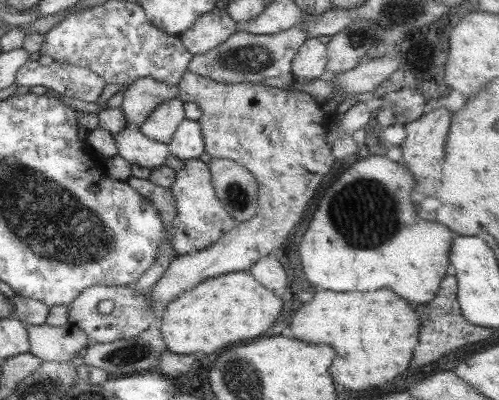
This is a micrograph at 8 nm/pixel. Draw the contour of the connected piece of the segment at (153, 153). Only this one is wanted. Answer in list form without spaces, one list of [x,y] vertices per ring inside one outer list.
[[[127,127],[114,135],[114,144],[118,156],[129,164],[138,164],[142,168],[152,169],[164,165],[168,155],[167,145],[146,138],[138,129]]]

